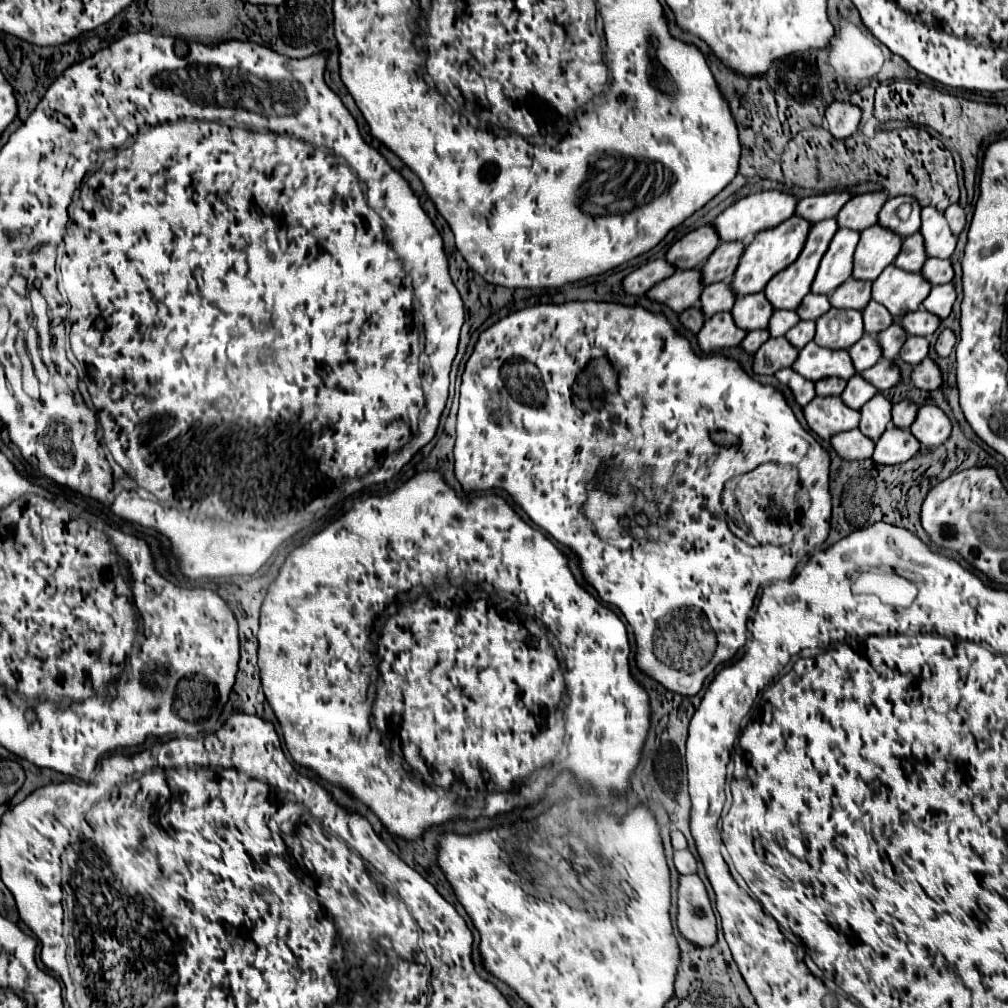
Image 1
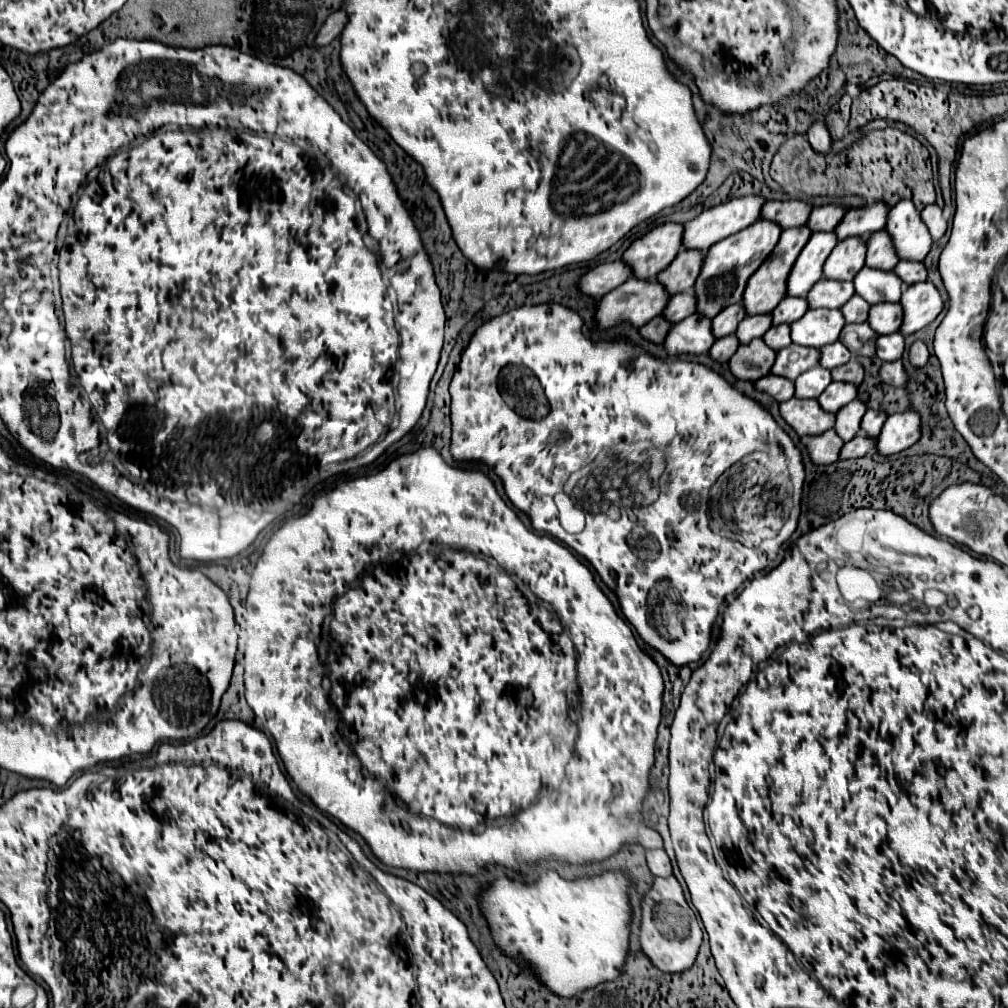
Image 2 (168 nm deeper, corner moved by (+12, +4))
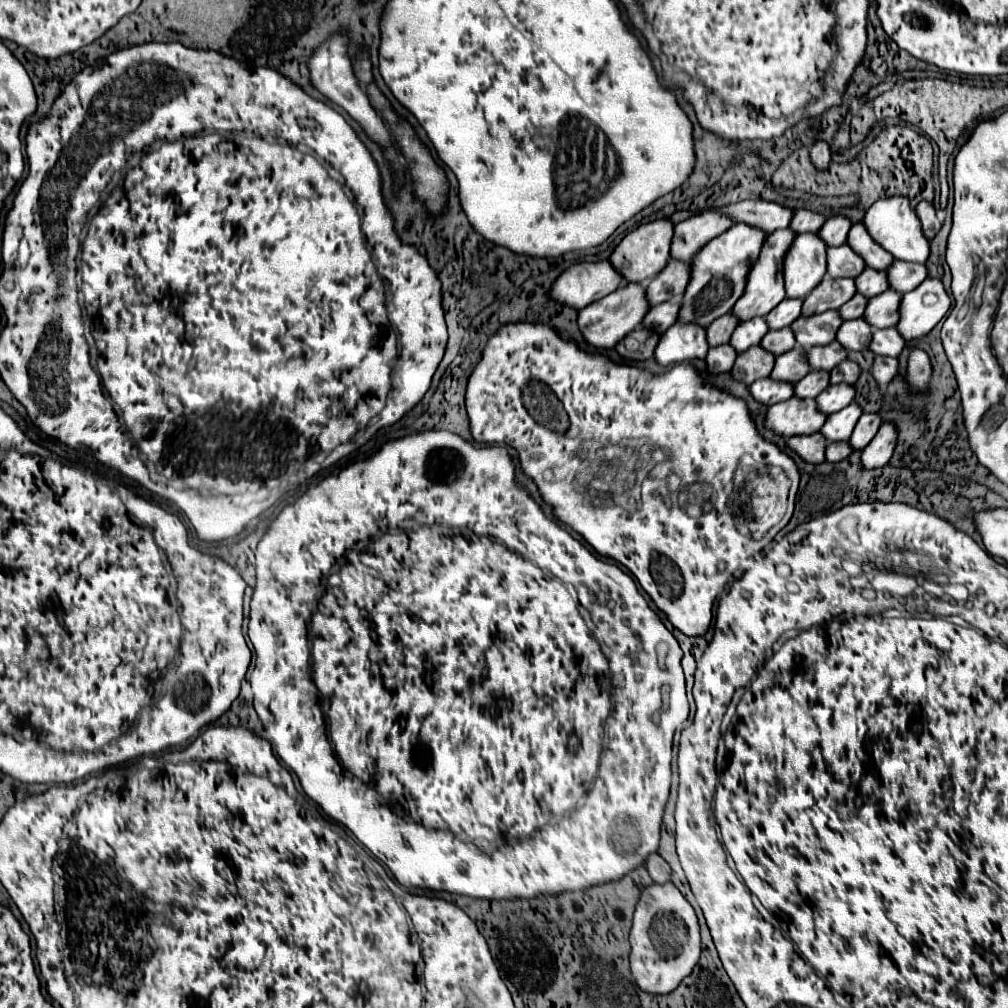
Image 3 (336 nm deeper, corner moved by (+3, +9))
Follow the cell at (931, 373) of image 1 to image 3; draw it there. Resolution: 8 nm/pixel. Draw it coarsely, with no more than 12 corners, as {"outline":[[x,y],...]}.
{"outline":[[874,357],[872,377],[888,385],[898,371],[894,357]]}

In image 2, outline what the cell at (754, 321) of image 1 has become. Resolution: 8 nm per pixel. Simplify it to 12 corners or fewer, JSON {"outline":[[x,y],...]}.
{"outline":[[743,304],[727,306],[713,318],[715,338],[729,336],[747,316]]}

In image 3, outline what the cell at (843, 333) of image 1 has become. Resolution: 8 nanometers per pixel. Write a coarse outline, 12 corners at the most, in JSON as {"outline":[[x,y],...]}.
{"outline":[[838,311],[798,317],[798,347],[828,345],[842,325]]}

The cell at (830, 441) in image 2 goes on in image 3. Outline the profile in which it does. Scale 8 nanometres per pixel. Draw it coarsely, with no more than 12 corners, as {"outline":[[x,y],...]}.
{"outline":[[820,433],[786,439],[786,447],[806,463],[824,461]]}

